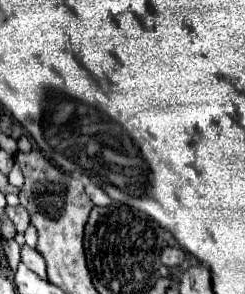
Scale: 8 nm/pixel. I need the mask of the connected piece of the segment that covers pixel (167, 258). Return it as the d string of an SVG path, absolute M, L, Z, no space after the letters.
M167 247L167 249L163 249L163 253L161 253L161 263L163 263L163 265L167 265L169 269L179 267L183 261L185 261L185 253L183 253L181 249Z

